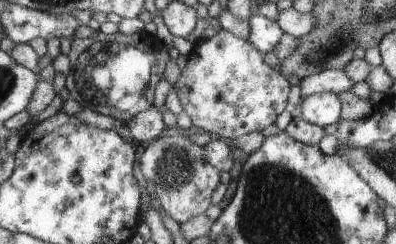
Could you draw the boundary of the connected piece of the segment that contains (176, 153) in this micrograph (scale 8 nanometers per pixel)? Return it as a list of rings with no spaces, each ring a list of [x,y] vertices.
[[[178,129],[165,131],[160,138],[146,145],[140,156],[140,168],[144,177],[154,184],[156,206],[180,225],[204,215],[212,206],[214,190],[222,184],[221,171],[204,160],[204,148]]]

